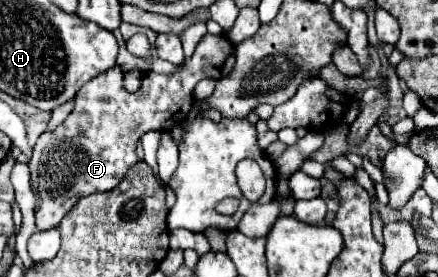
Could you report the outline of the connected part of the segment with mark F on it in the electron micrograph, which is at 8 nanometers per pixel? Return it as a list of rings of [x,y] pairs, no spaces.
[[[207,33],[199,41],[195,53],[179,65],[177,73],[145,73],[140,91],[135,93],[125,91],[123,73],[117,67],[85,83],[75,97],[73,113],[57,129],[43,133],[33,147],[29,169],[37,189],[37,229],[47,231],[57,227],[65,217],[65,207],[73,207],[77,199],[95,191],[113,189],[125,177],[127,169],[139,161],[135,143],[143,133],[170,131],[181,123],[193,108],[193,90],[195,83],[203,79],[203,65],[209,79],[217,81],[229,77],[235,67],[235,47],[223,35]]]

